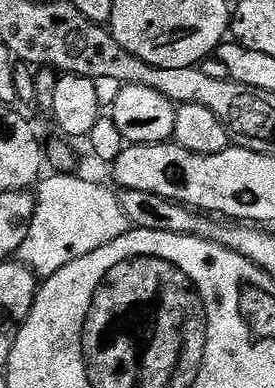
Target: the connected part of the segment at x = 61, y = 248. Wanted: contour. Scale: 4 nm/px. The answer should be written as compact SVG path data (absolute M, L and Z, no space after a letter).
M52 173L46 179L39 184L40 192L35 192L33 220L18 252L19 262L37 277L58 273L58 269L70 265L70 261L118 241L118 237L130 229L126 213L120 208L120 196L111 186L103 187L100 183L79 179L76 173Z

